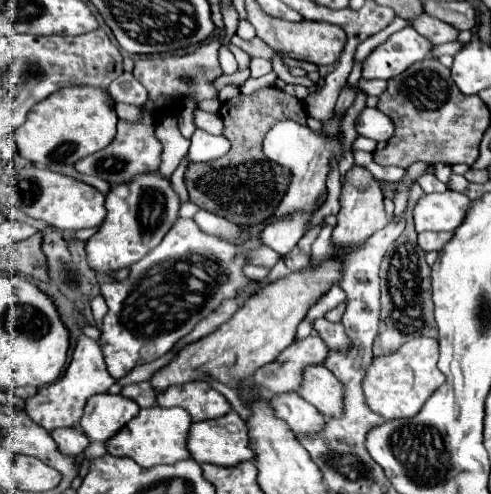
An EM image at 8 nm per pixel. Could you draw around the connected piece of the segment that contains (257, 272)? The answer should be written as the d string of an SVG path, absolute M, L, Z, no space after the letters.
M247 265L243 269L244 274L248 278L258 281L264 280L269 275L270 271L271 269L262 268L254 265Z

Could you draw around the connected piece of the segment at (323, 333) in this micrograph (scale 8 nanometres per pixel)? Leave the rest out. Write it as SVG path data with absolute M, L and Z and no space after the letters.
M318 318L314 322L314 328L320 332L320 338L326 342L328 350L332 350L332 352L350 350L350 338L346 336L346 330L342 324L332 324L324 318Z

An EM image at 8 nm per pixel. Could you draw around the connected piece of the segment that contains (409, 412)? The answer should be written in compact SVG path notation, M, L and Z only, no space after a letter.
M412 338L402 344L400 350L374 358L366 378L362 382L362 390L368 406L382 414L386 420L396 418L414 418L424 402L444 384L444 374L438 370L438 342L434 338Z

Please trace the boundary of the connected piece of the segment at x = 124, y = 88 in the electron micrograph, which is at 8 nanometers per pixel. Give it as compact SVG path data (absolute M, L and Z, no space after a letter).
M130 72L120 74L108 86L108 94L112 96L114 102L124 102L124 104L134 104L134 106L142 106L148 98L146 90L136 82L136 78Z

